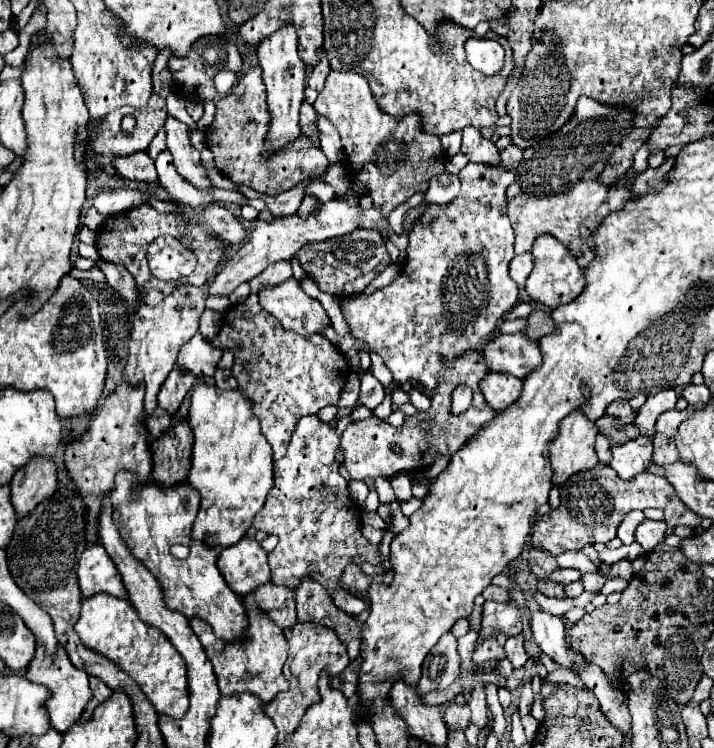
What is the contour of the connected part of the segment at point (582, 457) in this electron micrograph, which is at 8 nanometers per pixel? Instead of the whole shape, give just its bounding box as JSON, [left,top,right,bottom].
[548,412,598,486]

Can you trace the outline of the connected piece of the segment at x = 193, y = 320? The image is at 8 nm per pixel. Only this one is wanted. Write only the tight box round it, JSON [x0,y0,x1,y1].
[124,284,206,416]

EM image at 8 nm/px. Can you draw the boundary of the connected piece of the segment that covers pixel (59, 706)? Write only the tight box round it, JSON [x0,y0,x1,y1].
[26,642,92,732]

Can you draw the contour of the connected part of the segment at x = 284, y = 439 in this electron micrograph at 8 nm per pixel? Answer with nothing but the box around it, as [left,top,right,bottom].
[208,262,350,460]

